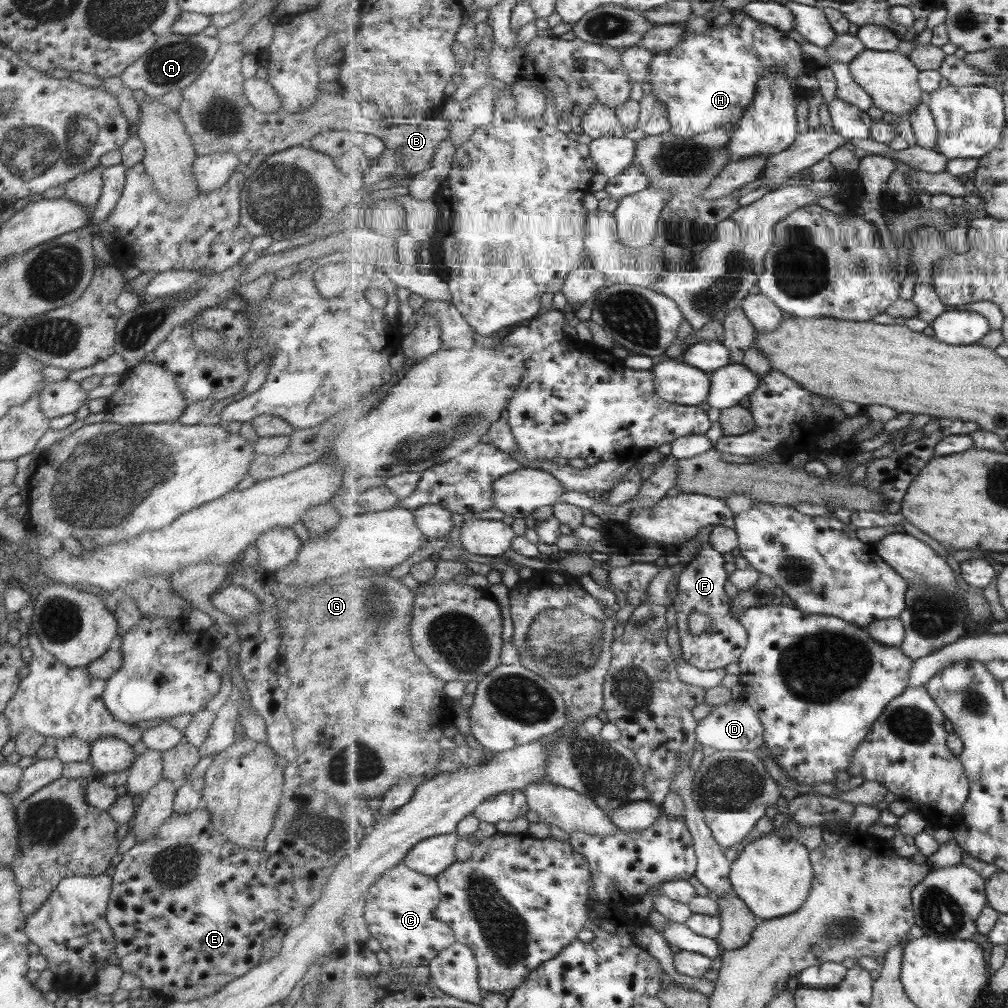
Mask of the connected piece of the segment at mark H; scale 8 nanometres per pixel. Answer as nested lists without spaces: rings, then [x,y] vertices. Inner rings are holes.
[[[742,9],[732,11],[732,14],[732,23],[729,23],[728,25],[710,25],[709,29],[706,30],[704,33],[693,33],[693,31],[686,31],[685,38],[682,40],[681,44],[678,44],[676,48],[673,48],[673,50],[670,50],[669,52],[657,54],[656,59],[652,62],[647,82],[651,84],[651,90],[658,96],[658,99],[660,101],[663,101],[667,105],[667,108],[669,109],[670,121],[672,124],[669,132],[671,132],[671,134],[675,134],[675,138],[679,138],[679,140],[691,140],[691,138],[695,138],[695,136],[699,136],[699,134],[703,134],[703,132],[713,132],[713,130],[721,127],[727,127],[728,129],[731,129],[732,133],[736,131],[738,128],[738,122],[742,120],[744,112],[747,110],[747,108],[750,107],[750,104],[755,98],[755,93],[758,89],[759,80],[762,79],[762,76],[771,67],[781,67],[782,69],[785,69],[788,72],[792,83],[797,89],[798,84],[796,84],[796,80],[801,72],[813,74],[813,70],[821,68],[819,63],[813,61],[811,57],[806,55],[806,52],[803,52],[800,43],[789,38],[788,35],[785,35],[785,32],[781,32],[778,28],[775,28],[774,26],[769,26],[768,24],[757,22],[754,18],[751,18],[751,16],[742,12]]]

